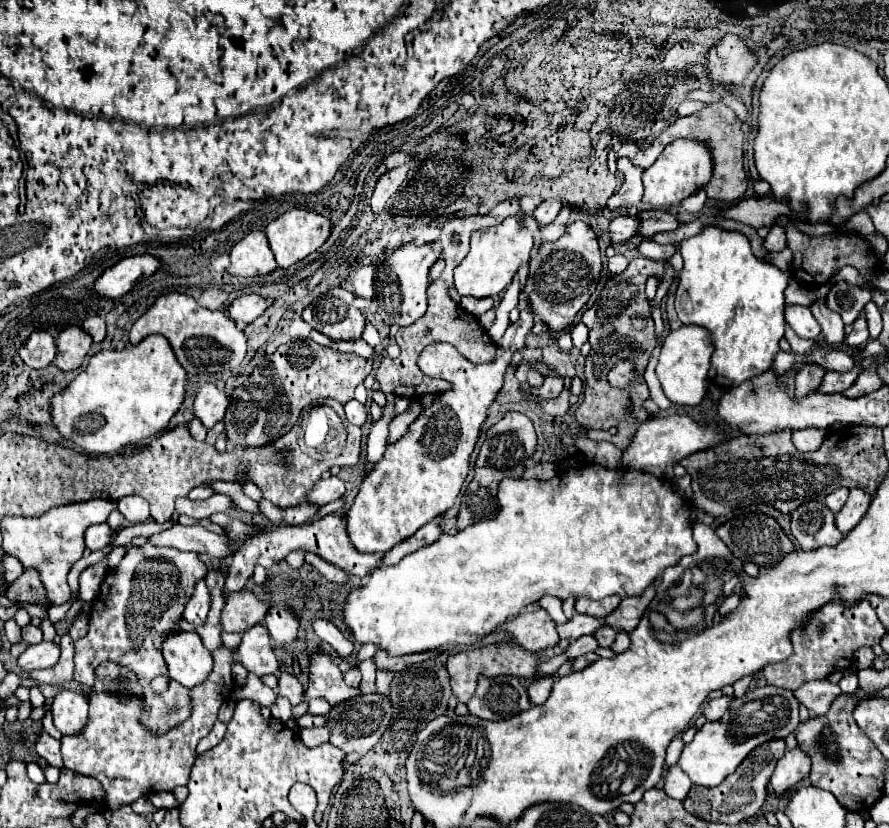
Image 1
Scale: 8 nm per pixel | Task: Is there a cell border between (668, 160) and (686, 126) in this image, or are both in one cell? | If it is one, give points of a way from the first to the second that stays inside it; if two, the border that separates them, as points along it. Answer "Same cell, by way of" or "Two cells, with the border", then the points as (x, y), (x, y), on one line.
Two cells, with the border (644, 170), (651, 167), (665, 150), (665, 147), (669, 146), (675, 139), (698, 139), (709, 144), (713, 154), (713, 176), (704, 189)

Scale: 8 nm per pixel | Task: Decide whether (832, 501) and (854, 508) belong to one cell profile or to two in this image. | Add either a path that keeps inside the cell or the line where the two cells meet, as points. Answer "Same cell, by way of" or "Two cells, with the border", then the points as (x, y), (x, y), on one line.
Two cells, with the border (835, 514), (839, 513), (839, 511), (841, 511), (841, 509), (845, 506), (845, 503), (849, 498), (850, 490)

